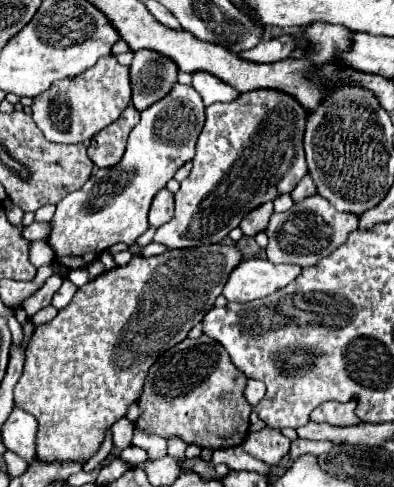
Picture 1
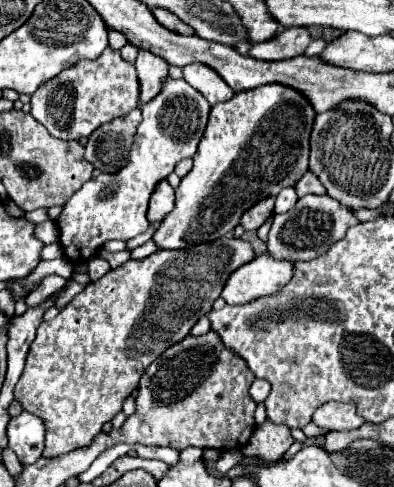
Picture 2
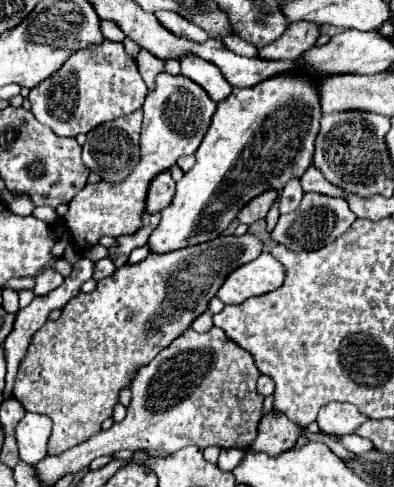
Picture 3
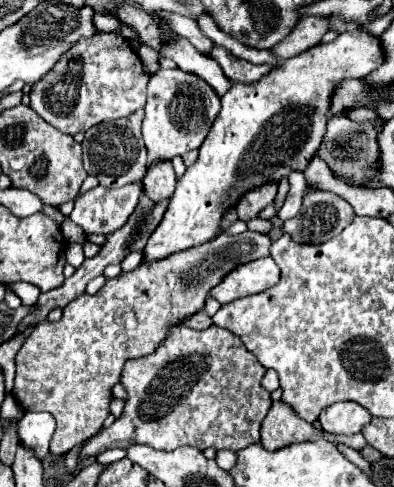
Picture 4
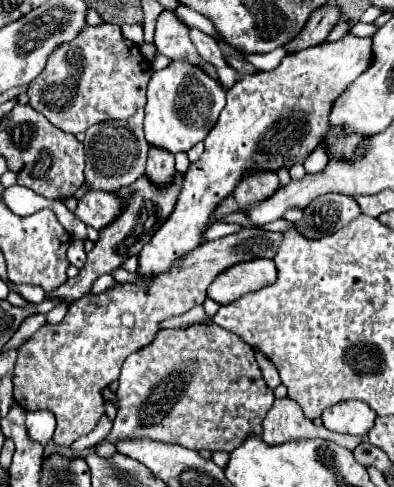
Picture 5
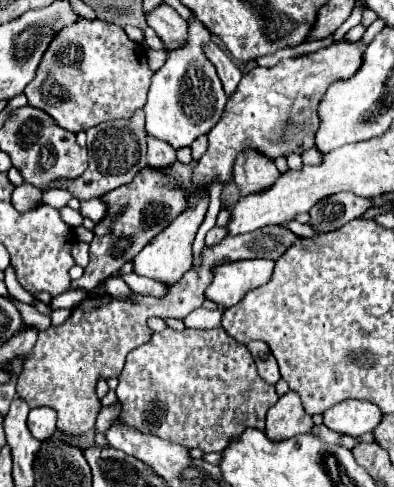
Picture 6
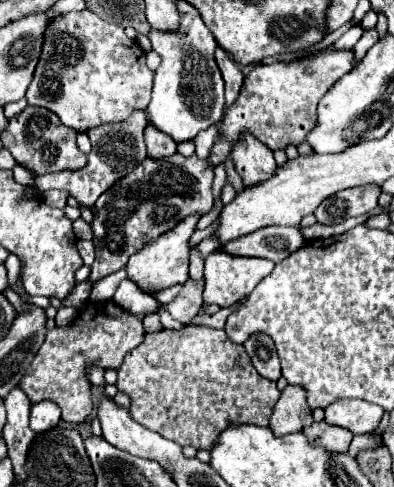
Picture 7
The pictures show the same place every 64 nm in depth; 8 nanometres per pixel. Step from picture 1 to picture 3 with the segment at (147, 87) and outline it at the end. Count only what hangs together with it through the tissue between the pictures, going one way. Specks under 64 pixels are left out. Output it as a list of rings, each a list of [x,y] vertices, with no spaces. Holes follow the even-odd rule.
[[[140,50],[140,54],[136,56],[136,66],[138,66],[138,72],[140,76],[144,78],[146,86],[148,86],[148,92],[154,90],[154,80],[160,72],[164,72],[164,60],[152,56],[150,52],[144,52]]]

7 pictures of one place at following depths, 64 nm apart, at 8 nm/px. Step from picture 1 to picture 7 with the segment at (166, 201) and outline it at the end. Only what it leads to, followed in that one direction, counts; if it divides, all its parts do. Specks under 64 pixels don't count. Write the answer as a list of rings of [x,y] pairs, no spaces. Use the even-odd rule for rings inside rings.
[[[150,124],[144,132],[144,138],[146,138],[150,158],[160,160],[160,158],[168,158],[168,156],[176,154],[176,142],[168,140],[168,136],[164,136],[162,132],[156,132],[156,128],[152,128]]]

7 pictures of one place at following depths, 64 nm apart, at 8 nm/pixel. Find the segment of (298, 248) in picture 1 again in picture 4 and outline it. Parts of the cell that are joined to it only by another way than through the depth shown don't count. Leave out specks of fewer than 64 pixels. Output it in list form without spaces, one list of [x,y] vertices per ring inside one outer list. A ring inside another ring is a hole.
[[[310,192],[294,218],[282,222],[282,232],[298,244],[322,244],[338,236],[354,218],[352,206],[332,192]]]

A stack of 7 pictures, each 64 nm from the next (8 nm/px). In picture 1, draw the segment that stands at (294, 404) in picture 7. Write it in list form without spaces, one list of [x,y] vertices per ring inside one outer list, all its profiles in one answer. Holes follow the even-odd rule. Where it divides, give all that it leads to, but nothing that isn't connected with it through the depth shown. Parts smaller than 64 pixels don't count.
[[[262,428],[260,432],[250,432],[242,444],[242,448],[252,454],[256,460],[262,460],[268,466],[278,466],[280,460],[290,450],[290,440],[274,428]]]

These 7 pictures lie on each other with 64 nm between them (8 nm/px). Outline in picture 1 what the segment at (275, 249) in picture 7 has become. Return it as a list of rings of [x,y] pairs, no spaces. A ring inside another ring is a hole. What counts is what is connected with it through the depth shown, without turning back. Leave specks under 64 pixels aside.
[[[224,242],[210,244],[210,246],[188,248],[188,250],[166,250],[164,254],[150,256],[150,258],[134,256],[128,266],[118,266],[118,268],[106,270],[98,278],[94,278],[88,284],[84,284],[82,288],[78,288],[76,294],[74,294],[74,298],[72,298],[72,302],[66,308],[62,308],[54,320],[38,326],[34,330],[28,346],[26,346],[24,372],[22,372],[22,376],[20,376],[20,380],[18,380],[16,388],[14,388],[14,404],[18,408],[30,412],[36,418],[36,422],[38,422],[38,432],[36,432],[36,458],[42,460],[42,462],[68,462],[68,460],[72,460],[72,462],[84,462],[84,460],[90,460],[100,450],[100,446],[102,446],[102,442],[106,438],[106,432],[112,428],[112,424],[116,420],[120,420],[120,418],[126,416],[130,404],[138,402],[150,366],[166,350],[170,350],[172,346],[176,346],[178,342],[182,342],[186,338],[188,330],[192,326],[196,326],[198,322],[202,322],[202,316],[208,310],[214,308],[216,296],[222,294],[222,288],[224,288],[230,272],[236,268],[236,264],[240,264],[240,260],[242,260],[242,254],[238,252],[238,248],[236,246],[226,246]]]

